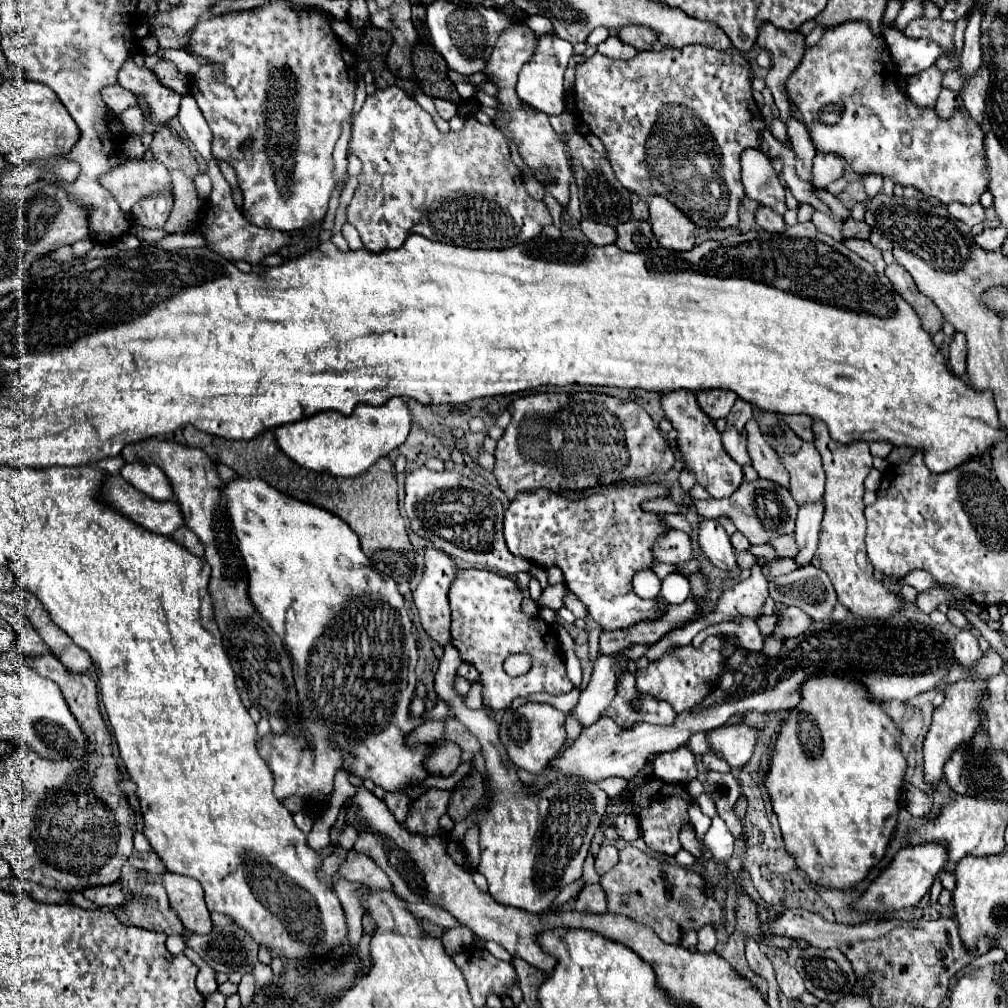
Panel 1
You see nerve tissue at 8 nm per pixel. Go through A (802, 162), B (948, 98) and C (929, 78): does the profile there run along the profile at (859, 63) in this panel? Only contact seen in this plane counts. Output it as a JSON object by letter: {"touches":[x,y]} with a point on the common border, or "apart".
{"A":{"touches":[807,130]},"B":{"touches":[946,119]},"C":{"touches":[913,102]}}

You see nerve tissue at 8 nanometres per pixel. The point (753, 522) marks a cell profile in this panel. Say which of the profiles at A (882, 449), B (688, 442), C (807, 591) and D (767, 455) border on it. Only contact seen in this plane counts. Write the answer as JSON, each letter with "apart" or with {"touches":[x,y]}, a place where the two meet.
{"A":"apart","B":{"touches":[726,496]},"C":"apart","D":{"touches":[774,482]}}

